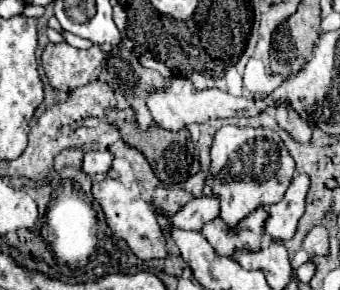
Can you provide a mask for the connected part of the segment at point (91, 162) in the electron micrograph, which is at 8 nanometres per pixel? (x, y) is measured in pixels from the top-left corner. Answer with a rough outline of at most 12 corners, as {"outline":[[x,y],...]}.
{"outline":[[92,149],[84,153],[82,171],[90,177],[104,175],[112,153]]}

